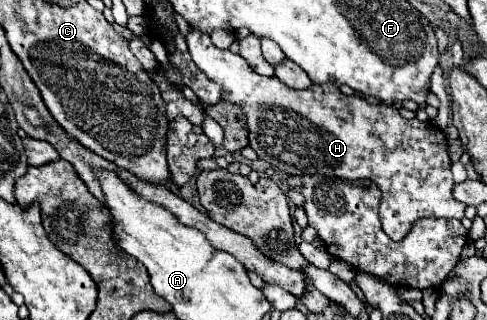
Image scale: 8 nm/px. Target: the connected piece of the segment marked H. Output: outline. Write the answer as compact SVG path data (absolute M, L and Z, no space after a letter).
M193 26L185 36L185 42L197 68L209 80L221 84L221 98L243 110L249 128L249 146L261 160L269 162L271 168L287 174L325 174L341 180L373 180L383 192L379 206L381 228L395 242L403 240L419 218L461 220L465 216L465 206L451 194L453 178L451 160L447 154L447 138L431 122L419 122L417 118L405 120L395 106L369 104L361 96L345 96L335 84L313 84L305 90L285 88L285 84L281 84L275 76L257 76L257 72L253 72L253 68L249 68L239 54L215 48L209 34L199 32Z

